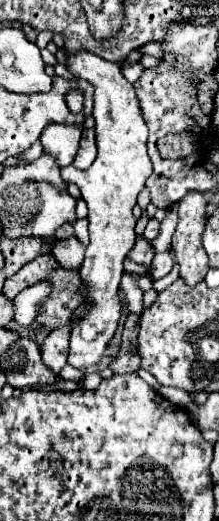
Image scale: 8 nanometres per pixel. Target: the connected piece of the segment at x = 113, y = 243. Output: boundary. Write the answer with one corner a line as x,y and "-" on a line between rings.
91,52
69,54
69,72
81,80
87,80
93,88
93,118
95,118
95,140
97,158
87,170
77,170
68,165
61,168
61,178
73,182
81,190
81,198
89,208
89,236
91,242
85,252
85,260
79,266
79,276
83,282
83,298
91,308
83,318
71,320
71,348
69,364
75,368
91,368
101,358
103,352
117,330
121,318
121,298
119,282
123,276
123,260
135,244
135,216
133,206
137,196
151,174
151,160
147,156
147,124
141,116
133,84
121,76
121,68
115,62
107,62

